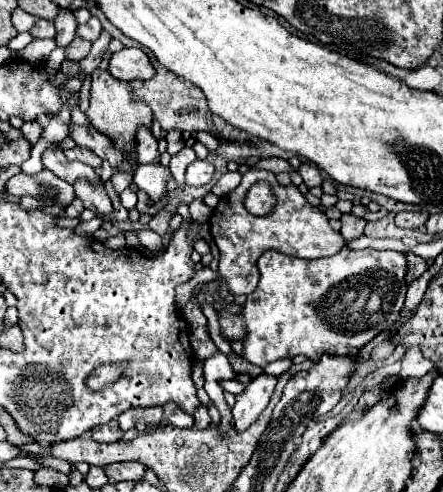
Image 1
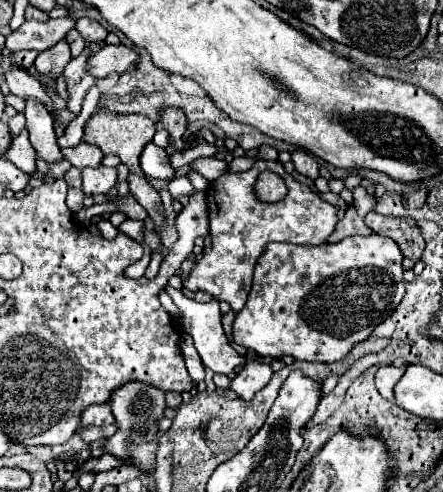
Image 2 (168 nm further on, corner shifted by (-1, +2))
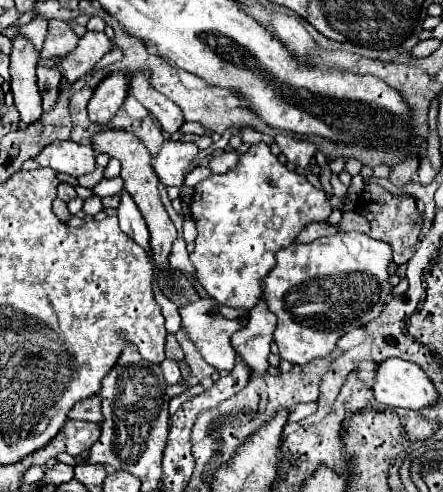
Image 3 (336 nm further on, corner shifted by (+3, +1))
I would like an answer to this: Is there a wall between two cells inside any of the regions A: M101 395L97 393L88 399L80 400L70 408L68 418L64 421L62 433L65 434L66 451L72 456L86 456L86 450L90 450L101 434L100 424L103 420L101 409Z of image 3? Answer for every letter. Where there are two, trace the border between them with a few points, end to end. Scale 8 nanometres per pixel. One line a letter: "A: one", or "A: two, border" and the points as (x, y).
A: two, border (68, 418), (87, 420), (99, 424)

